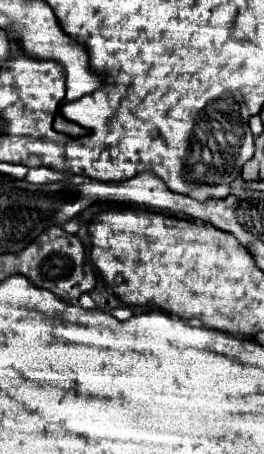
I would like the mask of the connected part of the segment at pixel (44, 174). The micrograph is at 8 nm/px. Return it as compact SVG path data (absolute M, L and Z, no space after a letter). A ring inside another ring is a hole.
M31 168L29 174L27 174L27 180L29 182L35 182L35 184L45 184L45 182L55 182L59 178L59 172L55 170L49 170L49 168Z

